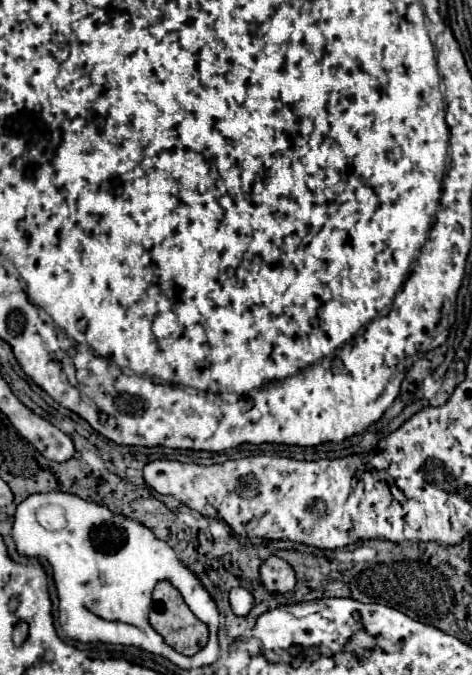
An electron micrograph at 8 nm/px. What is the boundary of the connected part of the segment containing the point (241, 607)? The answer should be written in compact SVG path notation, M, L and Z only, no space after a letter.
M237 586L237 588L233 588L231 594L229 594L229 602L231 602L231 608L233 608L233 612L235 612L237 616L245 616L245 614L249 614L249 610L251 610L253 596L251 596L249 590Z

